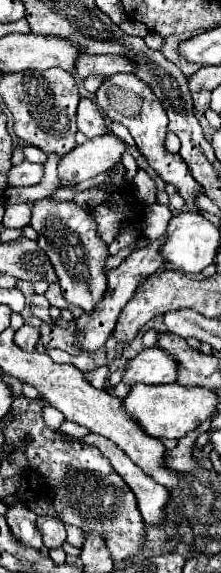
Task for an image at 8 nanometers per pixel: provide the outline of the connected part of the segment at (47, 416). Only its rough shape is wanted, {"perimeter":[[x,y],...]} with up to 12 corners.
{"perimeter":[[50,406],[44,408],[43,418],[52,430],[58,430],[66,420],[62,412]]}

